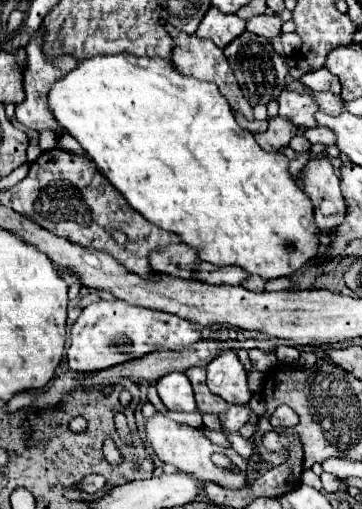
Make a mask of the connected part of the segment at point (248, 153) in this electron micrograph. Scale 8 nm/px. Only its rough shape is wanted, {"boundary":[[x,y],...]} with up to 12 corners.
{"boundary":[[98,54],[48,106],[152,224],[262,280],[320,240],[216,84]]}

